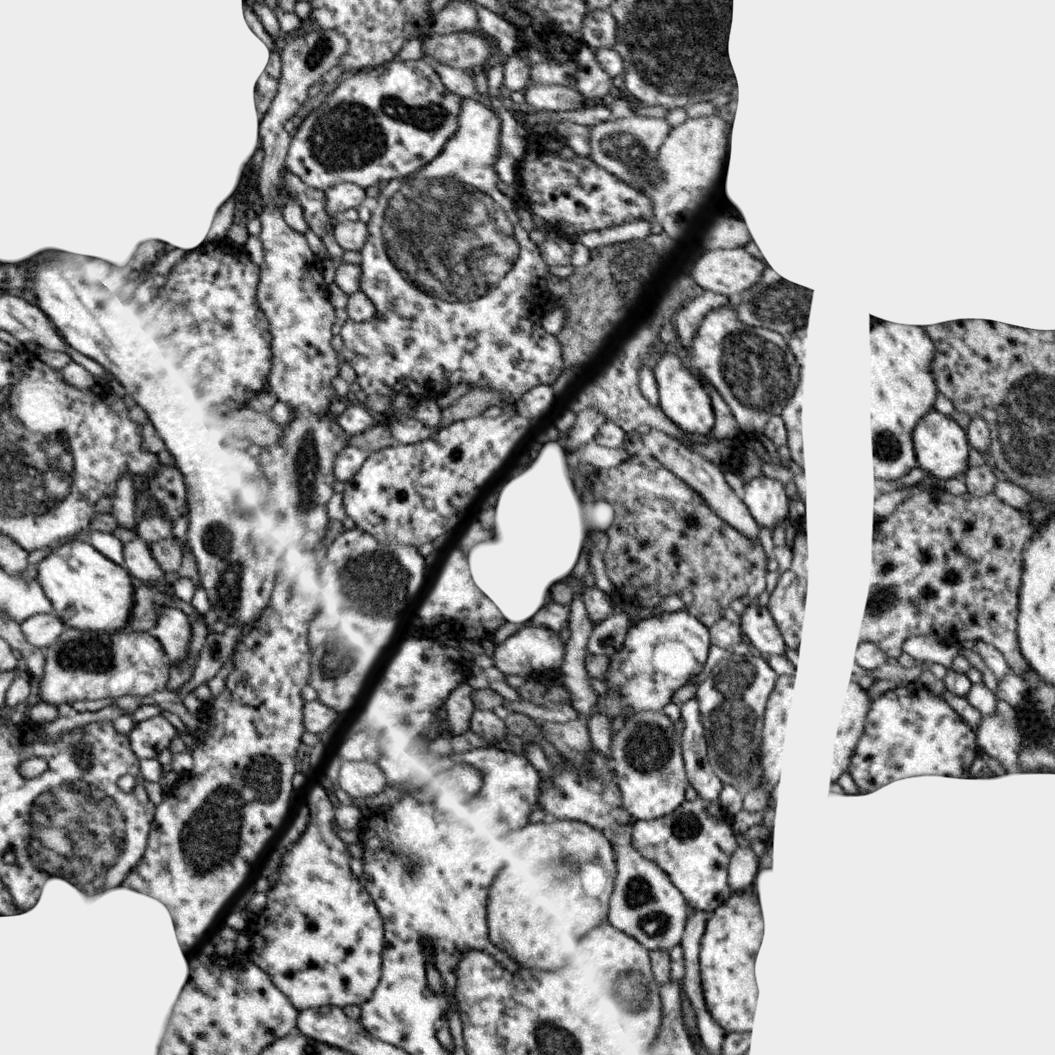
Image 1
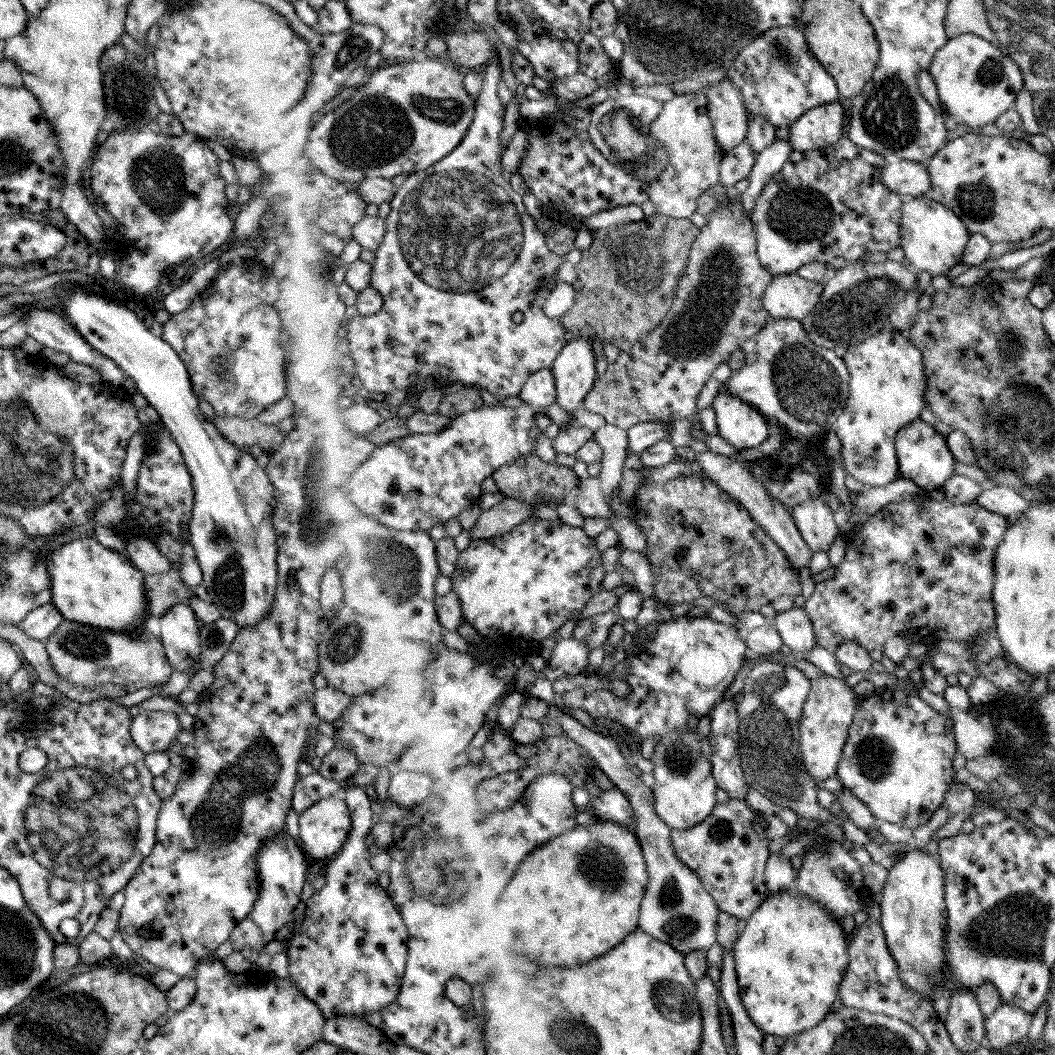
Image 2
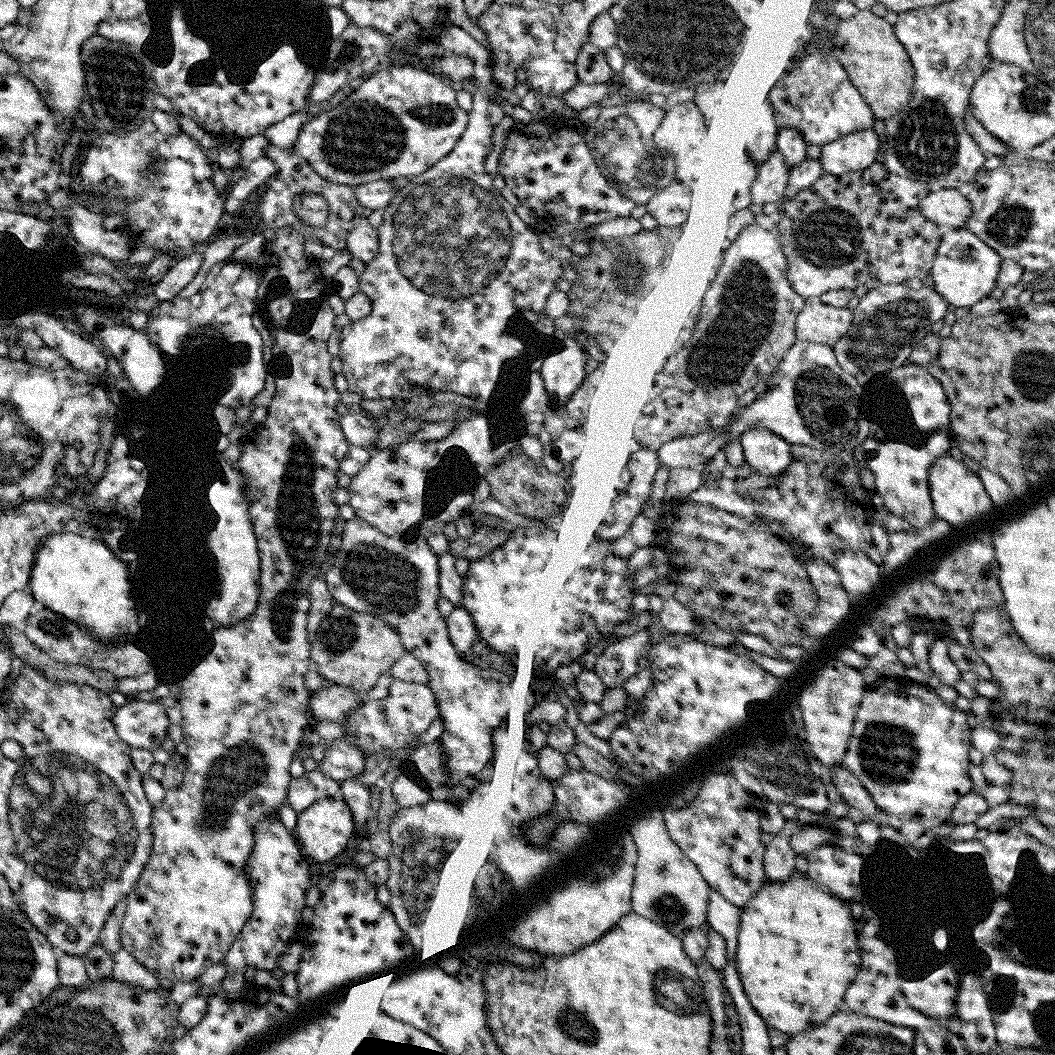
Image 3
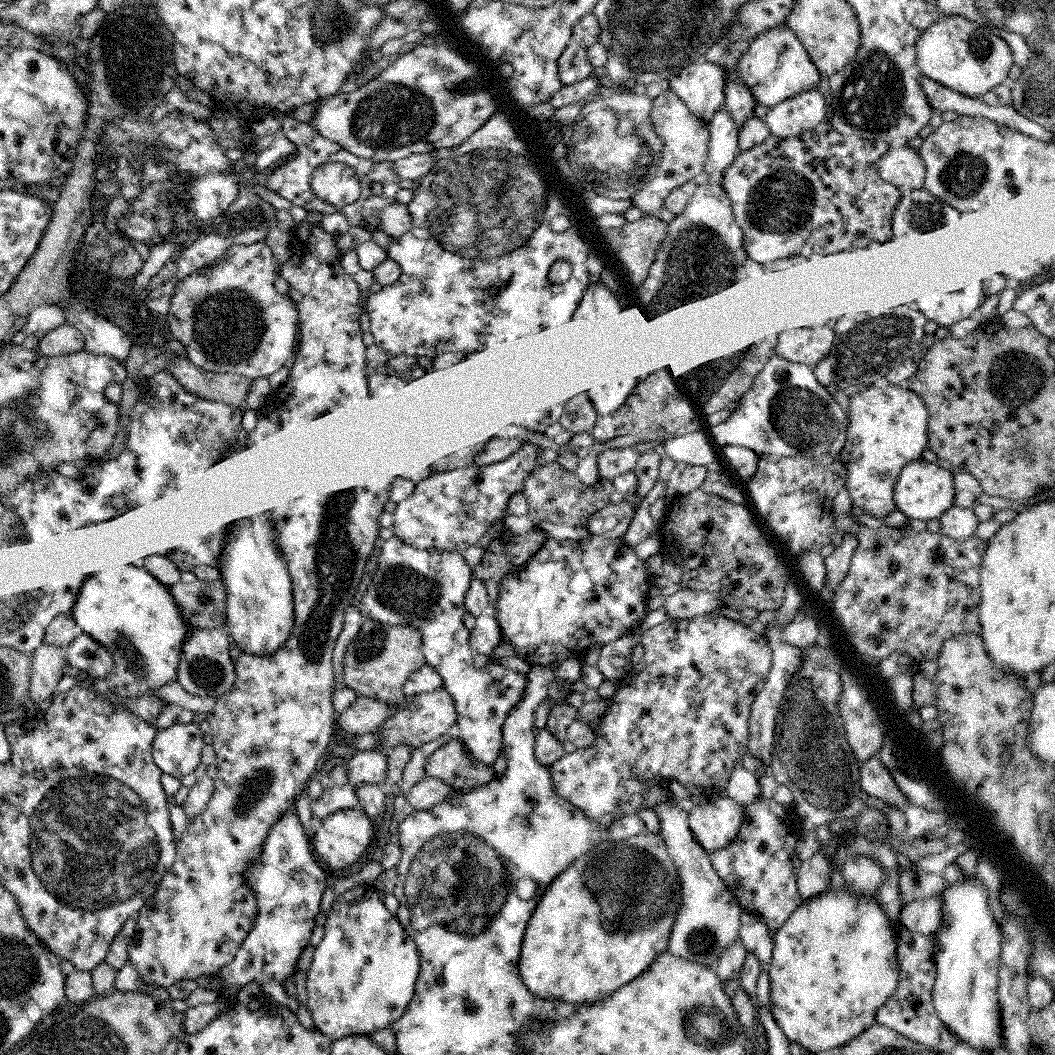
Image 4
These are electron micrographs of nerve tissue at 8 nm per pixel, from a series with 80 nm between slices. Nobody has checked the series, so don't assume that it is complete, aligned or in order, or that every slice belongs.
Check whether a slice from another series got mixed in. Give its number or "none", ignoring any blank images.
none

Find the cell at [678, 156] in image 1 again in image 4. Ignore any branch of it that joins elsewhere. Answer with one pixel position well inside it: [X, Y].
[686, 140]

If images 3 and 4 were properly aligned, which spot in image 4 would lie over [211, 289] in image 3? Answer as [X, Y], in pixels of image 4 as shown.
[230, 262]

